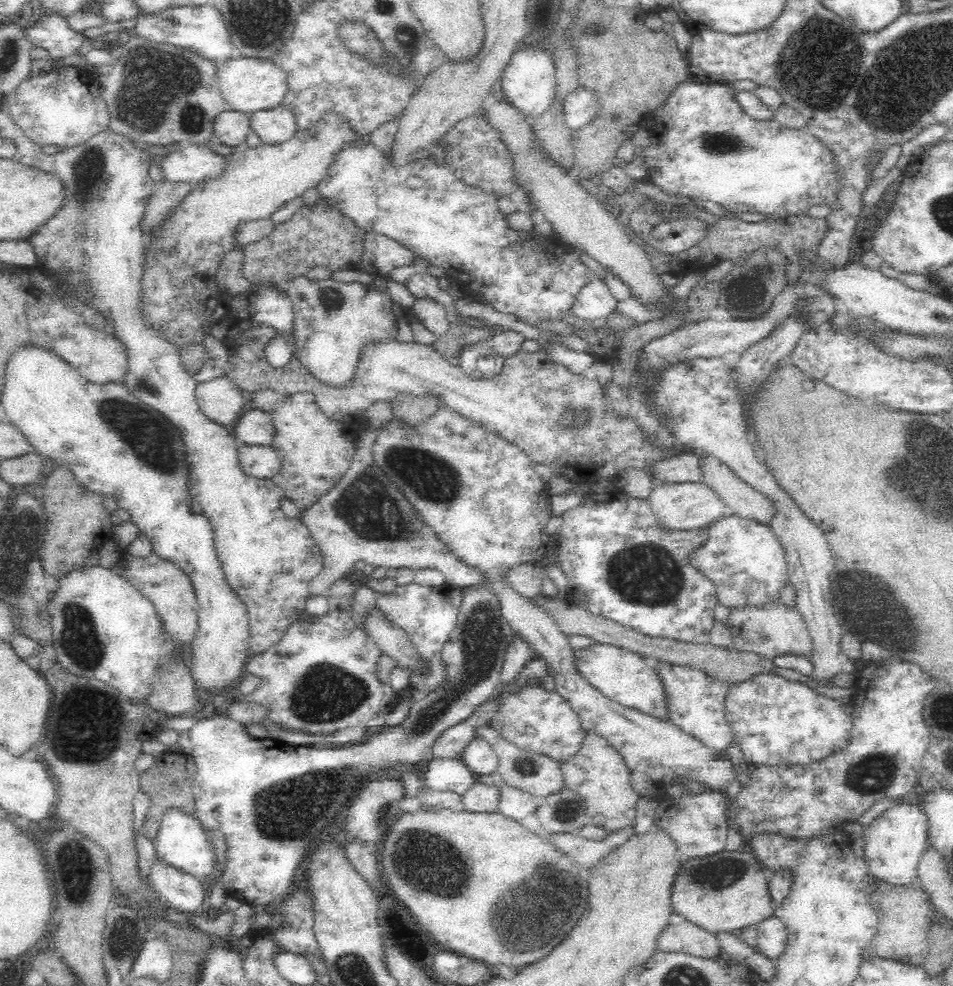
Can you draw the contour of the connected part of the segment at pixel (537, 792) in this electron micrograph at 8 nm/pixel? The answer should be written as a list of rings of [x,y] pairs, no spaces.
[[[474,725],[472,735],[474,735],[474,739],[480,738],[489,742],[492,749],[496,751],[500,762],[497,771],[510,786],[516,786],[525,790],[541,800],[547,796],[559,793],[566,788],[561,764],[551,757],[525,752],[516,746],[510,745],[510,742],[502,739],[500,734],[488,725]]]

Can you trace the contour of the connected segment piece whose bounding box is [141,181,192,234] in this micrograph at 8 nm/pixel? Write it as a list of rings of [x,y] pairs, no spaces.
[[[168,181],[166,184],[158,184],[154,188],[153,193],[150,195],[150,202],[145,216],[142,219],[142,230],[144,234],[154,231],[158,223],[163,220],[170,212],[171,208],[176,207],[188,192],[190,192],[191,184],[180,184],[178,186],[170,186]]]

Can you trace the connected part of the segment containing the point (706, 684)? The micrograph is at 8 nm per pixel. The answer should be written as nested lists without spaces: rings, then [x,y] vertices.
[[[655,663],[655,668],[660,669],[660,672],[662,673],[662,678],[664,680],[664,683],[666,684],[666,695],[668,695],[669,700],[670,700],[670,717],[672,717],[672,723],[675,726],[678,726],[679,729],[682,729],[682,732],[685,732],[686,734],[690,735],[690,737],[694,737],[694,739],[698,739],[698,742],[702,744],[702,747],[706,750],[709,750],[709,752],[714,753],[714,758],[715,760],[725,760],[725,762],[729,762],[729,764],[732,765],[732,762],[730,761],[729,755],[727,754],[728,748],[732,746],[733,743],[733,733],[732,730],[730,729],[729,723],[725,721],[725,697],[726,694],[729,692],[729,685],[725,684],[724,682],[717,682],[717,680],[712,680],[706,673],[696,670],[692,667],[689,666],[676,666],[676,665],[666,665],[666,664],[660,664],[660,663]]]

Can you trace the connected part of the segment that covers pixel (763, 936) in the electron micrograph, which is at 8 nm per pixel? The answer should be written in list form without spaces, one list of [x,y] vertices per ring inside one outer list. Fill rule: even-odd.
[[[772,915],[770,918],[764,918],[755,928],[757,930],[756,949],[769,959],[776,958],[786,944],[786,925],[777,916]]]

